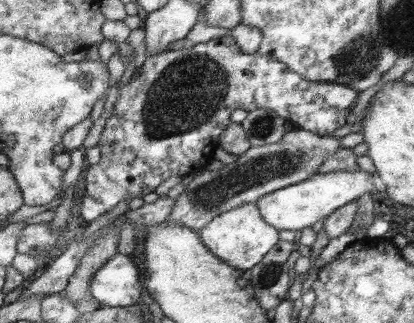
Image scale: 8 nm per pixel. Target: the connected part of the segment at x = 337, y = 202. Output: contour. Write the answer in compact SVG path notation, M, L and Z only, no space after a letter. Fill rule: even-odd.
M361 168L351 171L328 172L325 174L315 173L311 178L292 184L267 194L257 200L258 207L262 211L262 217L267 224L280 230L303 230L313 226L315 222L324 220L333 215L339 208L351 204L367 192L376 191L373 185L373 175Z

